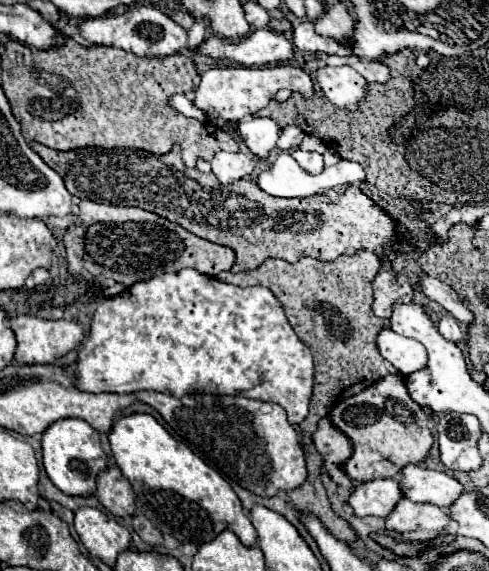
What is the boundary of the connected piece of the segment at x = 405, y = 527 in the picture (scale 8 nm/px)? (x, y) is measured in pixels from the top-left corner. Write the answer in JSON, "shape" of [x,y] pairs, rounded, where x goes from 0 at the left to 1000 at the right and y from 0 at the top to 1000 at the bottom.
{"shape":[[[814,876],[802,897],[789,904],[789,925],[806,932],[847,932],[847,928],[875,928],[875,932],[904,932],[908,921],[920,914],[912,893],[888,883],[855,883],[843,876]]]}

